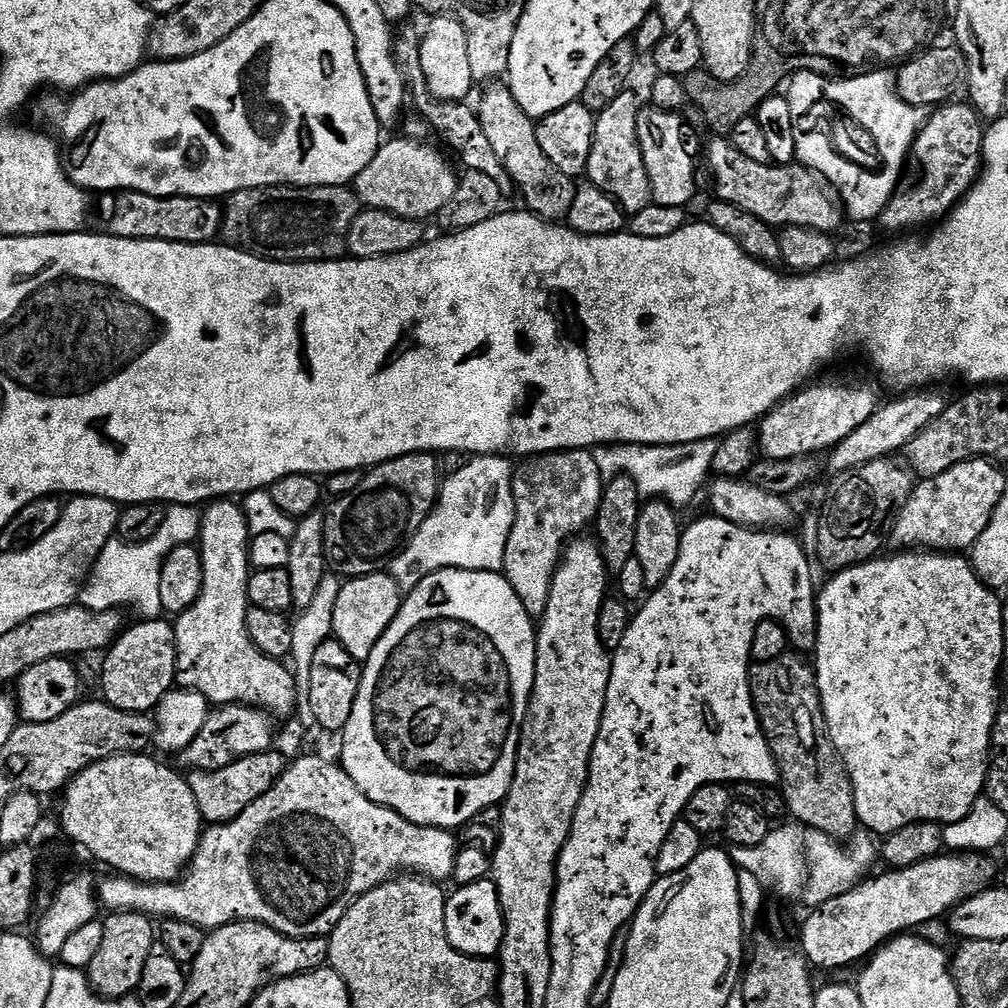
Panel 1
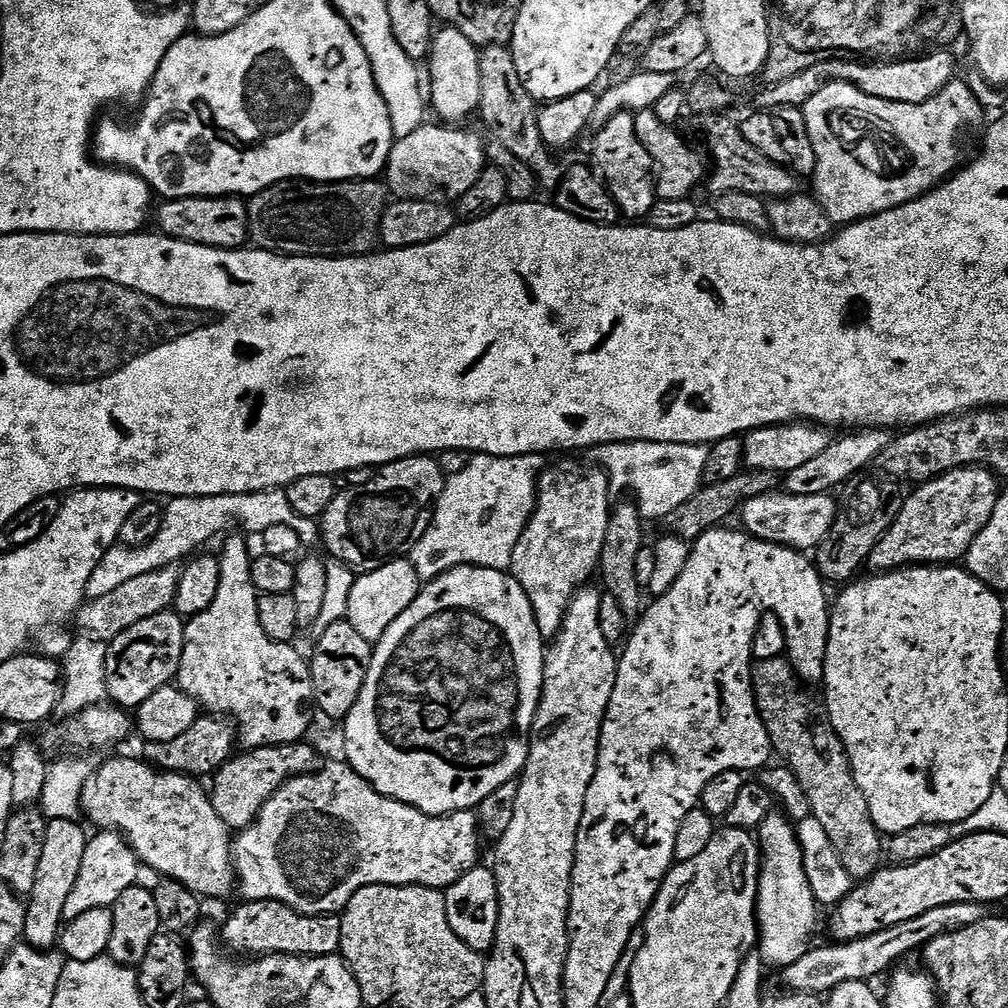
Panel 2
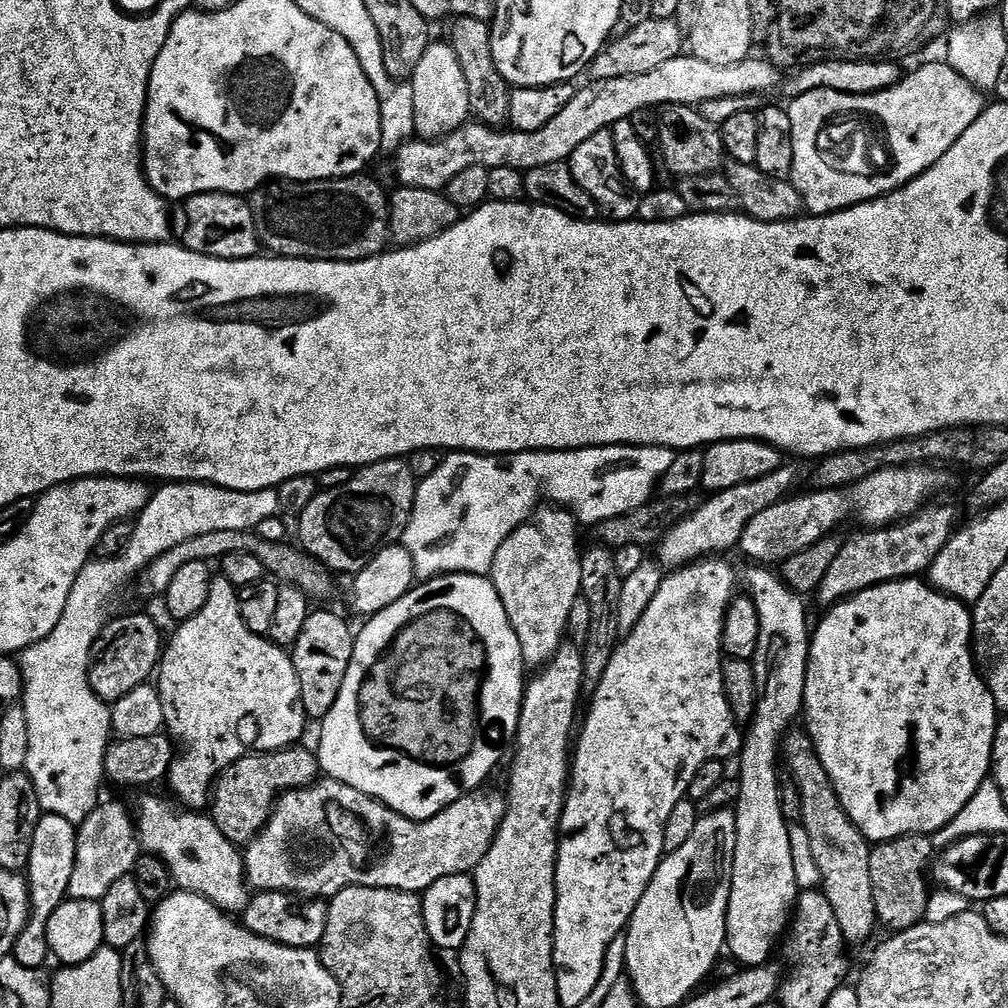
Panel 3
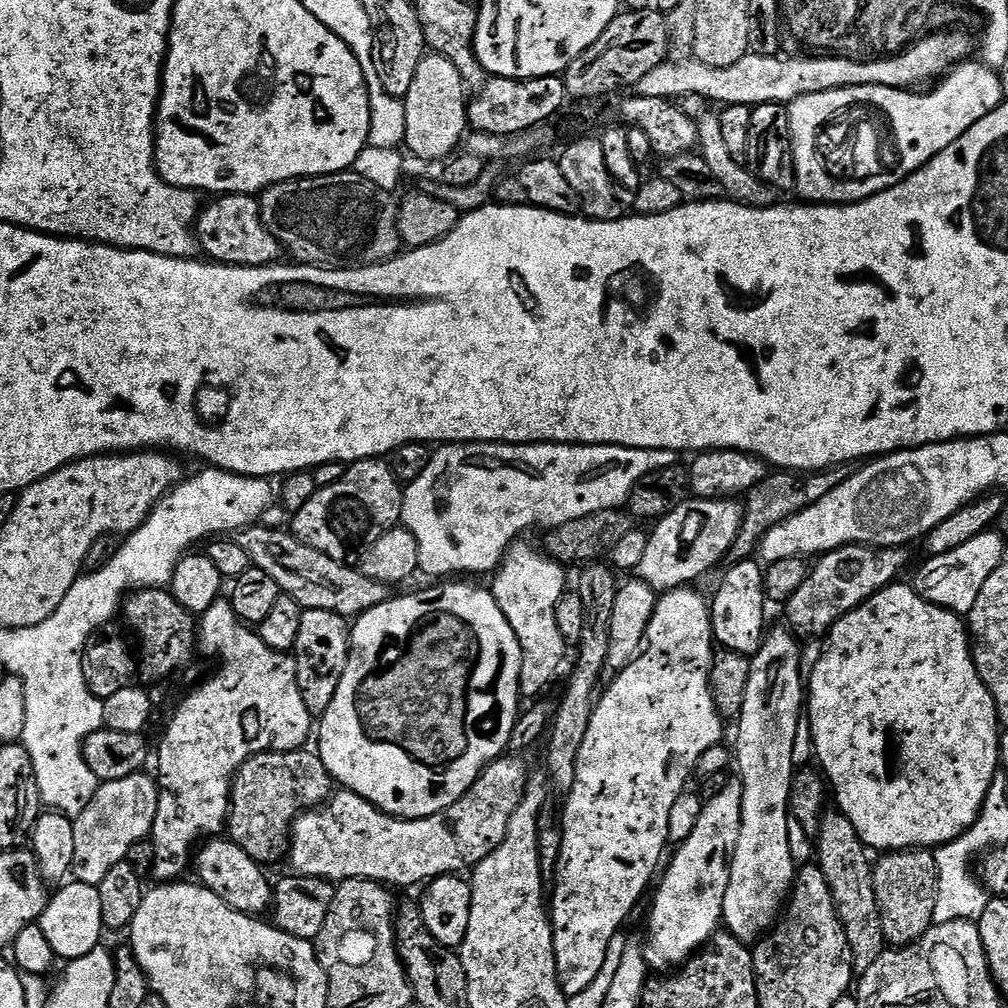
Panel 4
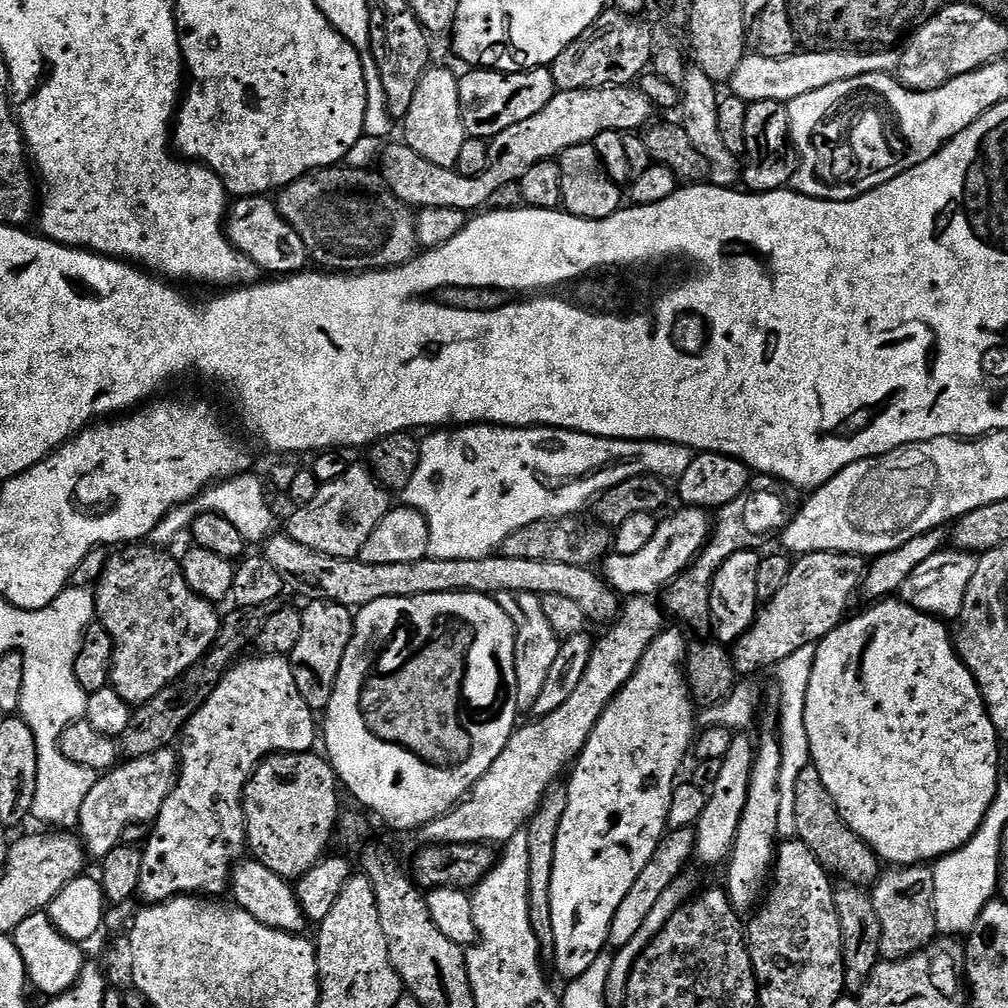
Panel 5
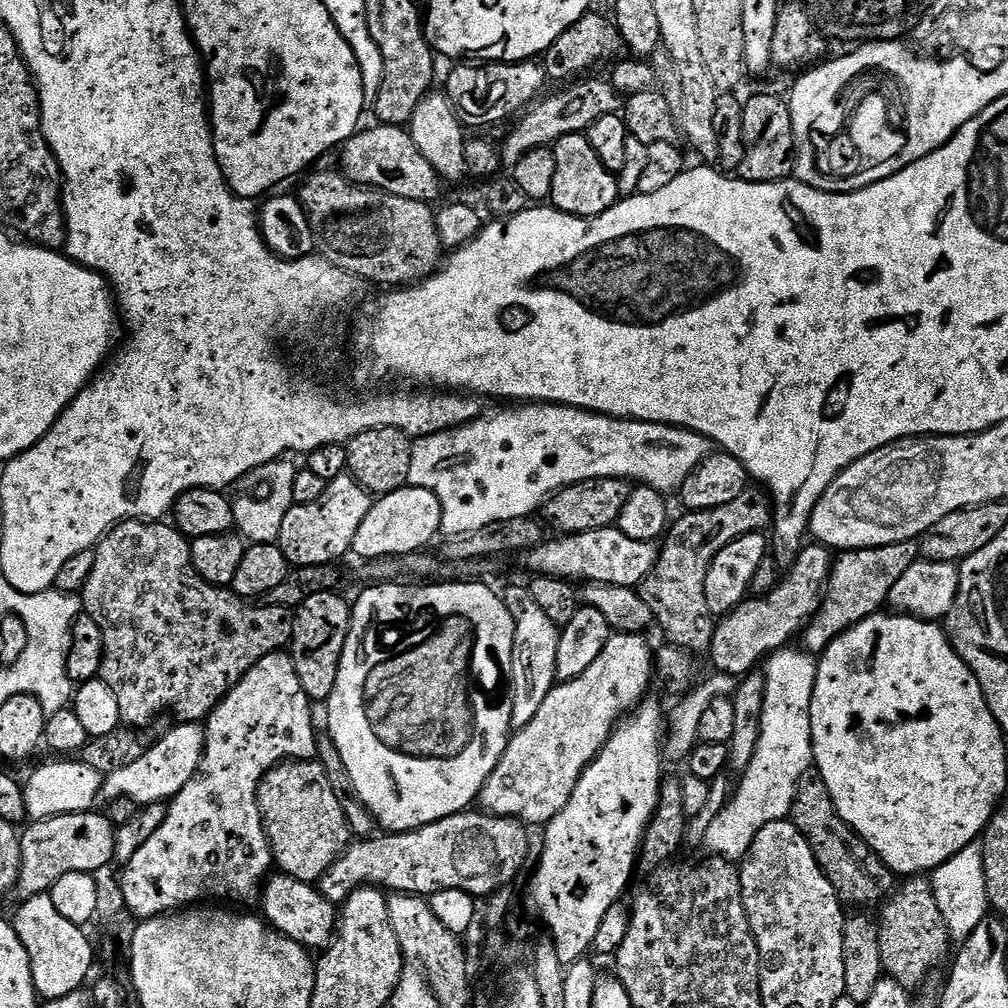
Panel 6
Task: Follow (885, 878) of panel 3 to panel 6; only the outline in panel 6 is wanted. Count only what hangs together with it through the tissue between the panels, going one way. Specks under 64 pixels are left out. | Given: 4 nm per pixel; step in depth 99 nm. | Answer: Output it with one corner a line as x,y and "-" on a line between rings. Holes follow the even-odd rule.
925,877
907,879
890,894
879,917
880,958
885,975
903,988
915,990
948,954
952,939
938,910
931,881

